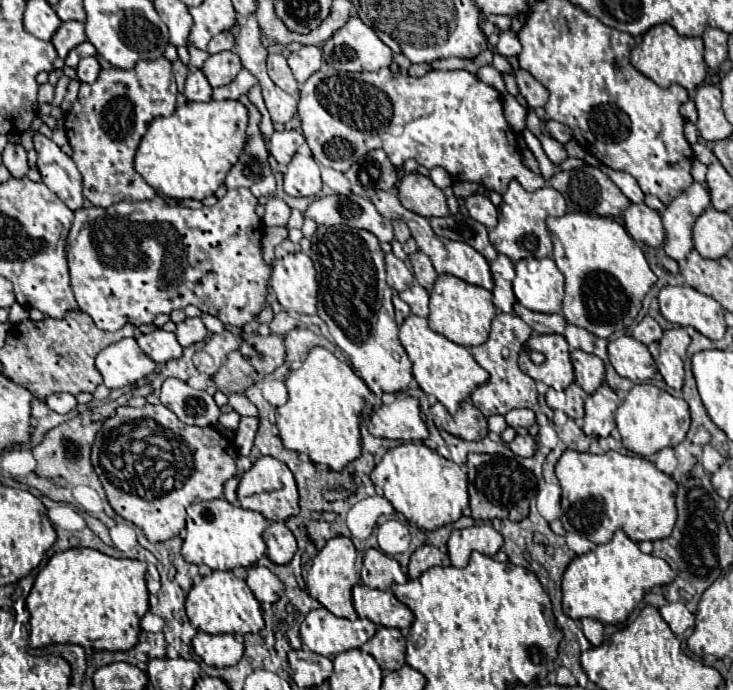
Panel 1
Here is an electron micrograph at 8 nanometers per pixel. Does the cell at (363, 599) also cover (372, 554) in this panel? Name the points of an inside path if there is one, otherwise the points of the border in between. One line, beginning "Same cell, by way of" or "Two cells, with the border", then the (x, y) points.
Two cells, with the border (360, 583), (364, 584), (365, 586), (368, 586), (369, 588), (378, 590), (391, 589)

